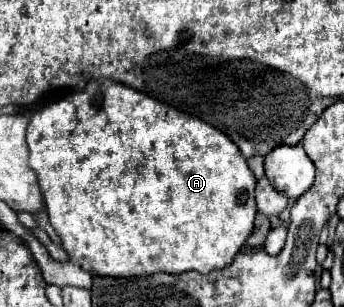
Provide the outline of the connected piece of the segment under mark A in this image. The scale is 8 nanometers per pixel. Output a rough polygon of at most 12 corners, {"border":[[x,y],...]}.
{"border":[[107,77],[29,121],[69,259],[223,269],[257,179],[225,133]]}

